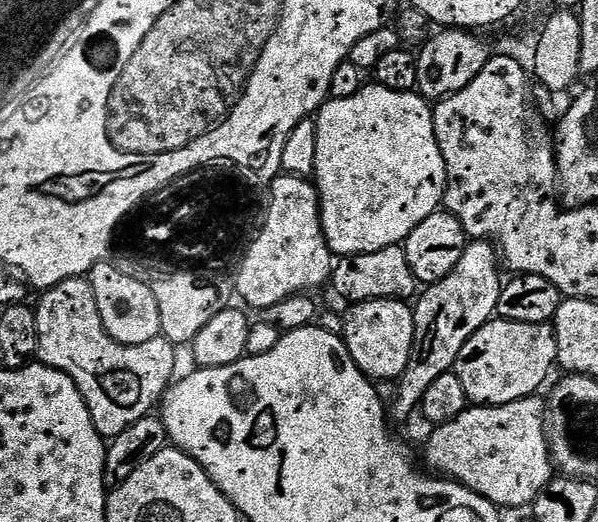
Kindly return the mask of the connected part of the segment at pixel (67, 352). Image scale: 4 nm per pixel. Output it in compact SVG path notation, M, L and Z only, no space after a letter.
M74 276L46 289L40 296L43 297L39 304L34 305L38 359L73 378L77 390L81 390L81 398L85 398L85 406L89 406L93 426L97 426L104 438L114 438L129 430L133 422L148 415L154 409L151 407L164 399L176 375L176 345L161 334L141 346L129 346L113 339L101 322L90 279Z

